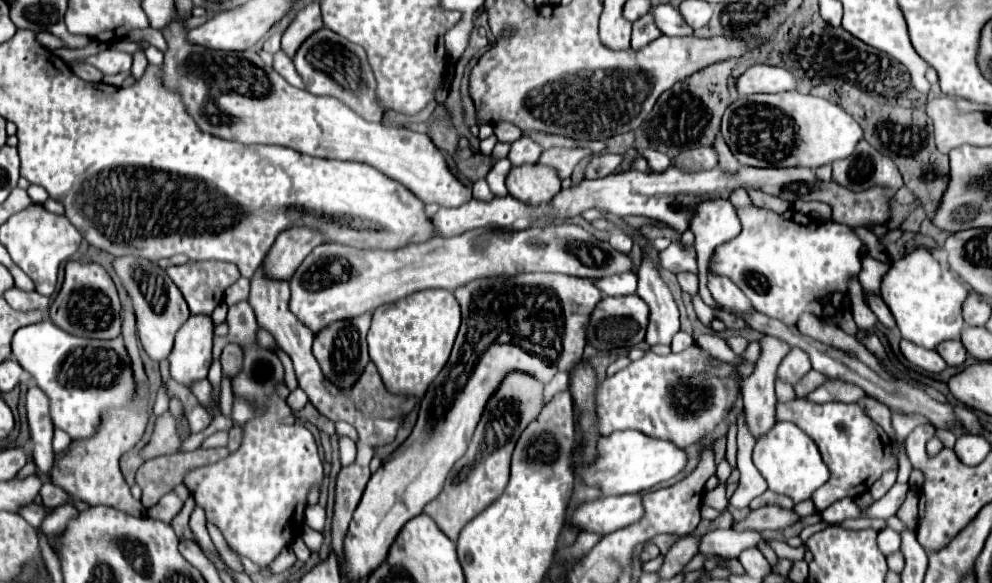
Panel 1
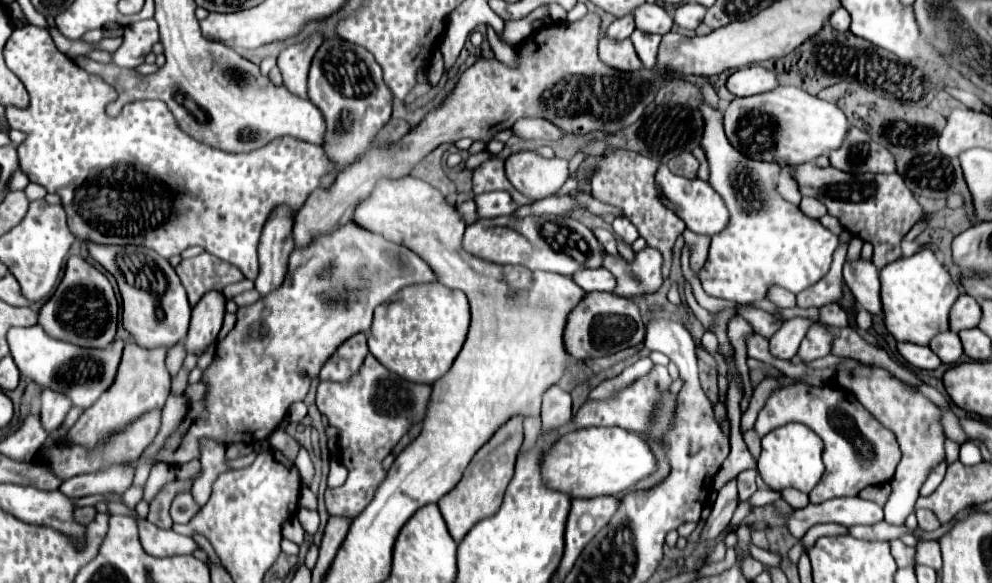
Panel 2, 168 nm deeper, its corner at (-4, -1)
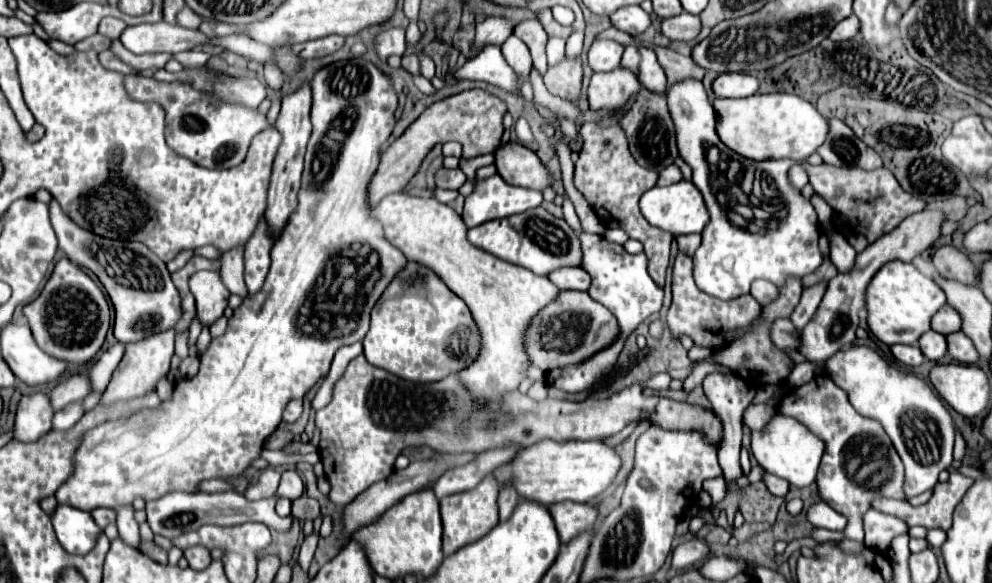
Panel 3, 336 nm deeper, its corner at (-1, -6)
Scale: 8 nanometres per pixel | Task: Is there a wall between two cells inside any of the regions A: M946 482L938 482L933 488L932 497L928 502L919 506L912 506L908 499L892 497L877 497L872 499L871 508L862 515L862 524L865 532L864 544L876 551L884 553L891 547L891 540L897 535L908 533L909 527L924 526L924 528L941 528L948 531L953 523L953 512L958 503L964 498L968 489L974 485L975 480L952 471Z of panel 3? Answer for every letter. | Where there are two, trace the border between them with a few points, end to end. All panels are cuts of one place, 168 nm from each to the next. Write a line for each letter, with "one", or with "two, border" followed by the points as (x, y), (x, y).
A: two, border (871, 507), (899, 517), (909, 526)

